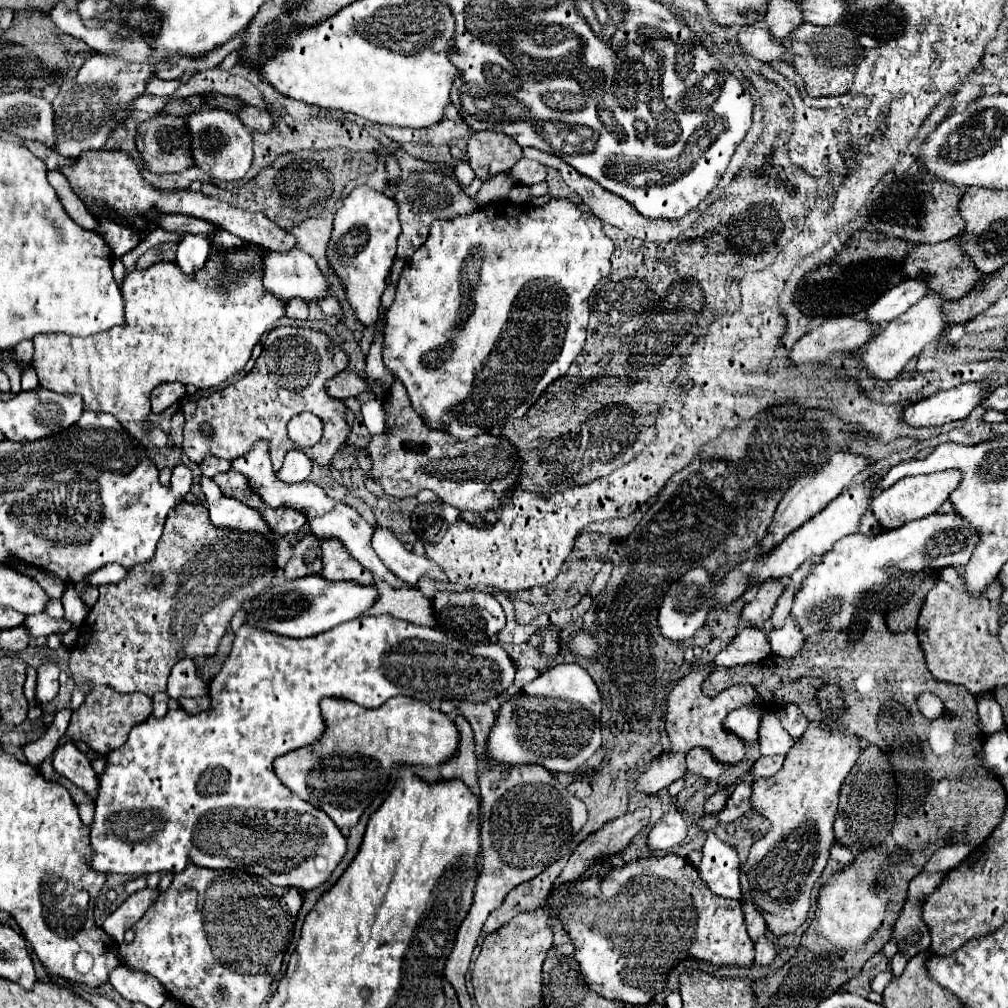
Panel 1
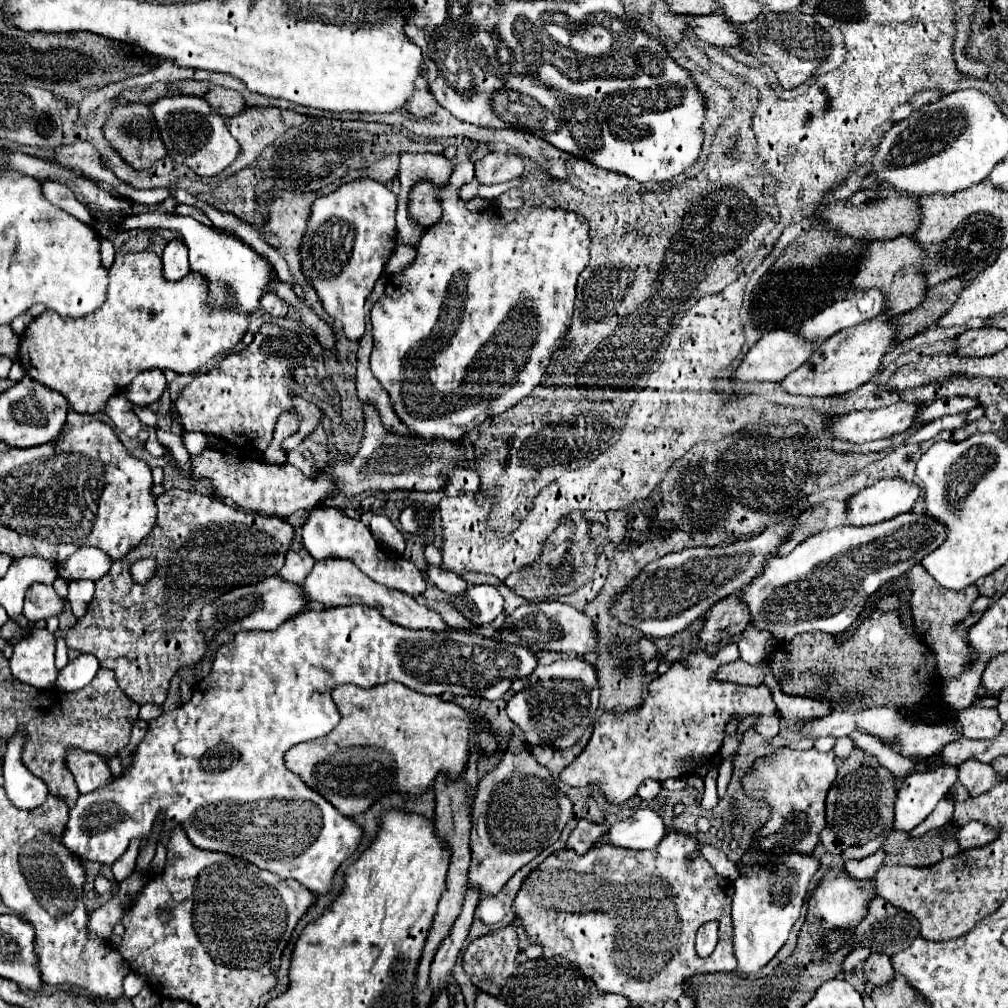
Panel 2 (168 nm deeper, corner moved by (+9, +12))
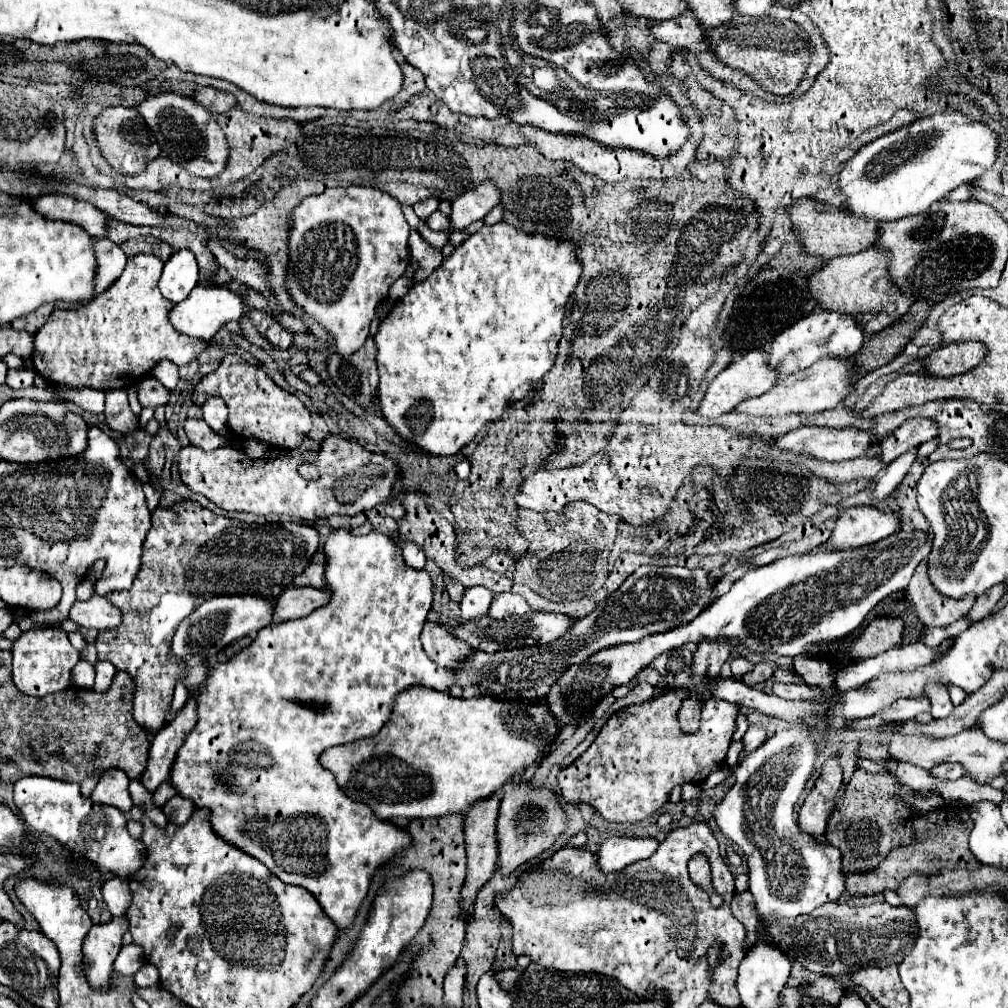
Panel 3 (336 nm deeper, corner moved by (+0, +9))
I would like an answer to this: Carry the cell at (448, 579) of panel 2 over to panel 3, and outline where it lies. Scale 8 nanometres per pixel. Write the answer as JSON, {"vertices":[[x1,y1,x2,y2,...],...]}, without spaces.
{"vertices":[[467,587,461,599,461,619,467,621,477,615,487,615,487,607,491,605,493,593,487,591,487,587]]}

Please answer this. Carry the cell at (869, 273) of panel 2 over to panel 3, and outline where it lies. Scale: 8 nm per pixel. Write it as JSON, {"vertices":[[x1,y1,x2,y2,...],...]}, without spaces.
{"vertices":[[869,247,863,253,843,255,827,261,821,271,811,275,811,295,827,311,851,313,859,317,859,325,869,333,879,333,891,323,899,321,909,307,915,303,915,297,907,297,889,277,891,253,883,247]]}

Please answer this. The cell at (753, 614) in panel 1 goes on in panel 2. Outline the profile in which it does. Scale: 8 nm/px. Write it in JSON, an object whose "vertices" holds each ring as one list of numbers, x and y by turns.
{"vertices":[[736,596,724,598,710,608,706,614,704,626,698,634,700,644,718,644,718,642,730,642,736,634,740,634,750,620,748,608,744,602,740,602]]}

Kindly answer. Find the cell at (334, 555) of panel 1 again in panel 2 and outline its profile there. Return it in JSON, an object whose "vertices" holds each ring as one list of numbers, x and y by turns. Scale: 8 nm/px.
{"vertices":[[322,560,316,562,312,572,306,576,306,580,300,584,302,586,302,594,306,596,306,600,310,600,312,606,316,608,332,608,332,606,348,606,348,604,364,604,370,608,376,608,382,612,384,618,388,618,390,622,404,626,404,628,412,628,412,630,434,630,434,632,442,632,442,630,450,630,448,624,442,620,442,616,422,604,418,604,414,598,410,598,408,594,402,594,398,590,390,590,382,584,376,584,374,580,370,580,368,576,364,576,364,572,360,572,350,560]]}

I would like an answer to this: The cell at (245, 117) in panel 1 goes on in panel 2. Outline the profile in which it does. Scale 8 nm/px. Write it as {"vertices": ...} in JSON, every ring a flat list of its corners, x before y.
{"vertices":[[212,86,204,98,208,100,208,104,214,108,214,112,218,112,224,118,236,116,238,112,244,110,244,100,238,92,222,88,222,86]]}

